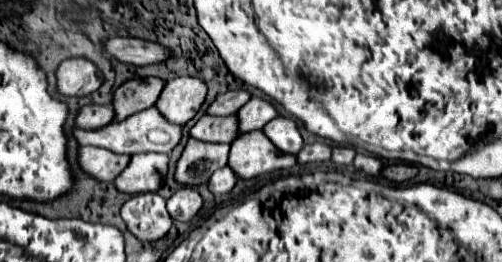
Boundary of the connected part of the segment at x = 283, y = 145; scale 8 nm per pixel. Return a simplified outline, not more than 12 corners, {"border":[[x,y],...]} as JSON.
{"border":[[275,117],[263,133],[285,153],[299,153],[303,137],[289,117]]}

